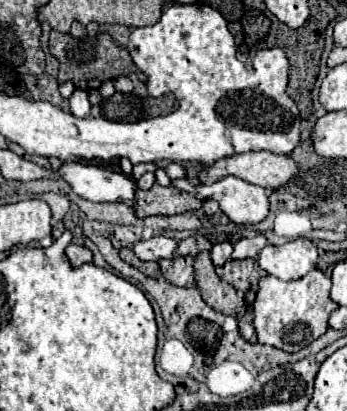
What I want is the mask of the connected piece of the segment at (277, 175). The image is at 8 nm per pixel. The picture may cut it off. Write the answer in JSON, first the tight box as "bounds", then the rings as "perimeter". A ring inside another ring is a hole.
{"bounds":[198,150,296,192],"perimeter":[[[262,150],[220,158],[206,170],[198,172],[198,182],[212,184],[224,176],[238,176],[244,182],[258,184],[264,190],[272,192],[288,182],[292,174],[296,174],[296,162],[292,162],[292,158]]]}

